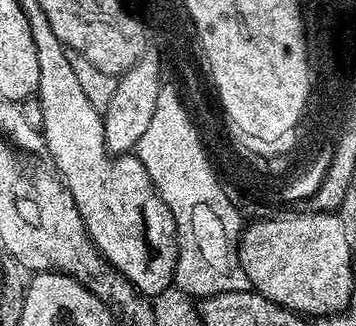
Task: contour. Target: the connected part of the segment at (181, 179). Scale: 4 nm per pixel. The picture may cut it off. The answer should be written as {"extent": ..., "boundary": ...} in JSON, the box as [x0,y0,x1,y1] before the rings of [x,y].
{"extent":[134,118,249,297],"boundary":[[[188,118],[184,123],[178,119],[178,137],[166,137],[166,139],[148,139],[141,137],[134,148],[137,159],[146,165],[146,173],[150,173],[150,181],[158,189],[162,201],[170,209],[170,213],[176,222],[176,246],[178,257],[176,258],[176,278],[174,286],[191,297],[203,297],[231,291],[249,290],[249,281],[239,263],[239,245],[242,232],[240,217],[242,211],[235,203],[233,196],[229,195],[225,184],[216,177],[217,168],[213,165],[203,164],[204,154],[196,139],[196,132],[192,130]]]}

